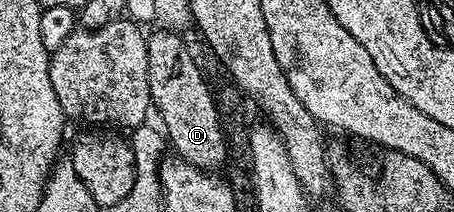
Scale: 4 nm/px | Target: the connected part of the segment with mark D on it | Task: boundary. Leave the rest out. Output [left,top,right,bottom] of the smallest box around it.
[147,29,227,172]

